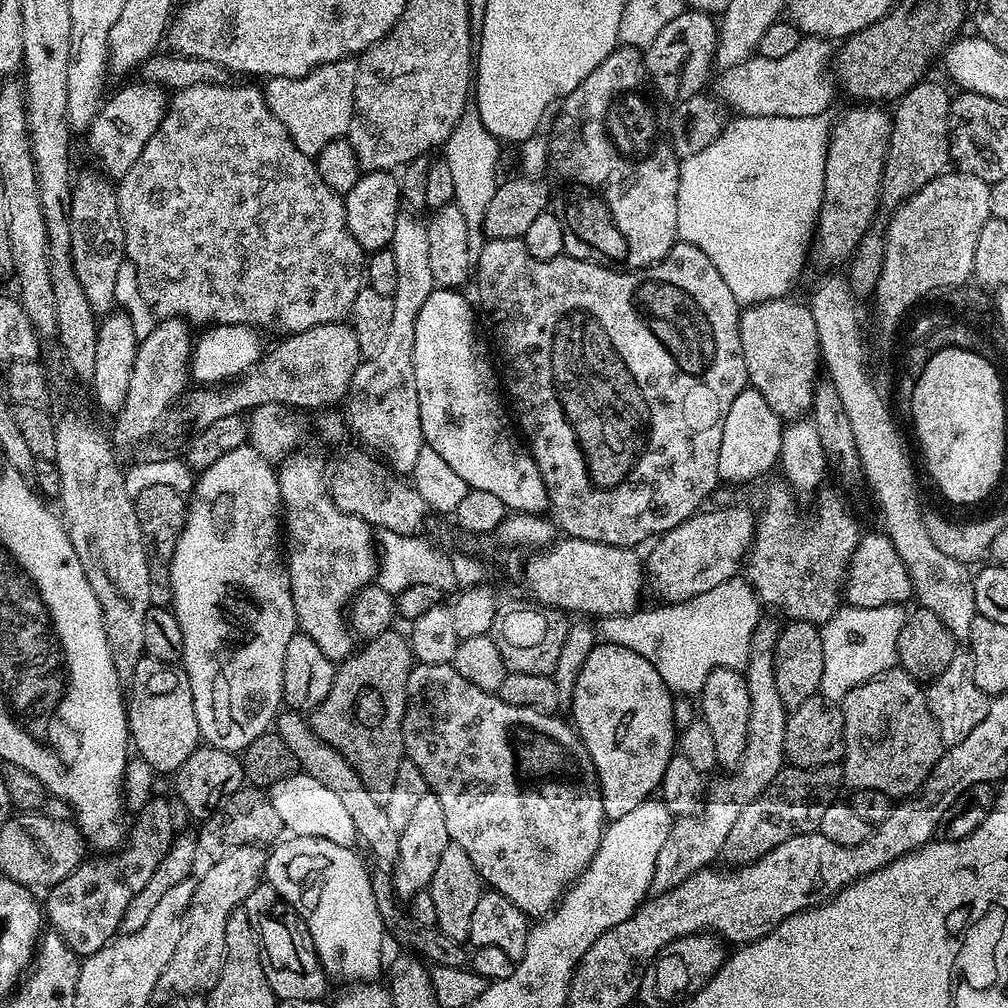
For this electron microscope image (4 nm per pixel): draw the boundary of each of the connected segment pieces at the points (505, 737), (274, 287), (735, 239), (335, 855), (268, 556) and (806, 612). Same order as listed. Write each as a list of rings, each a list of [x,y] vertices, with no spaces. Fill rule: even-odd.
[[[417,663],[412,669],[410,678],[408,679],[408,705],[404,711],[404,755],[407,759],[414,762],[414,766],[418,766],[418,770],[422,770],[422,778],[426,778],[429,789],[436,793],[438,802],[442,802],[442,810],[446,814],[446,830],[448,831],[448,839],[451,843],[462,846],[462,850],[466,850],[466,854],[470,854],[470,862],[474,862],[474,866],[478,870],[481,881],[491,891],[502,894],[506,898],[510,898],[510,902],[514,902],[514,906],[518,906],[518,910],[522,910],[524,915],[529,918],[543,918],[559,904],[560,899],[564,897],[565,892],[580,879],[582,873],[587,871],[600,843],[604,837],[604,829],[606,827],[606,817],[604,815],[604,807],[602,806],[602,794],[600,793],[600,783],[596,777],[596,767],[590,758],[590,754],[586,750],[586,746],[580,740],[575,727],[567,719],[559,720],[561,717],[556,714],[547,712],[539,712],[538,710],[530,710],[526,706],[510,706],[510,702],[502,702],[499,694],[483,692],[478,690],[478,686],[474,686],[471,682],[466,682],[466,678],[462,678],[462,674],[458,674],[458,670],[454,670],[451,664],[422,664]]]
[[[237,82],[224,85],[204,84],[179,89],[169,99],[168,112],[162,118],[158,130],[154,130],[154,138],[150,138],[150,142],[146,142],[146,147],[142,149],[142,154],[138,154],[138,162],[134,162],[134,166],[130,166],[130,170],[124,176],[119,177],[116,197],[118,198],[118,210],[122,218],[122,230],[124,231],[124,254],[126,259],[136,269],[136,275],[139,278],[138,290],[142,290],[142,298],[146,302],[146,306],[150,306],[150,310],[157,318],[179,318],[187,320],[189,325],[192,326],[197,326],[196,324],[200,324],[199,326],[215,326],[218,324],[251,324],[253,326],[261,326],[260,324],[272,324],[277,320],[285,328],[284,332],[291,334],[310,330],[311,327],[322,326],[324,323],[343,321],[351,313],[354,306],[354,298],[360,293],[361,287],[365,283],[366,253],[364,249],[358,246],[358,242],[354,242],[354,234],[350,234],[350,230],[346,226],[346,210],[344,209],[341,193],[330,190],[330,186],[326,186],[326,182],[322,182],[322,178],[318,178],[315,159],[302,154],[302,150],[298,150],[298,146],[294,146],[286,126],[282,126],[282,122],[278,122],[278,118],[274,118],[270,106],[264,101],[263,91],[259,87],[251,88],[248,85],[251,83],[240,83],[244,84],[237,84]]]
[[[827,115],[806,118],[778,118],[777,116],[741,116],[725,127],[724,133],[706,150],[698,150],[698,154],[687,157],[680,165],[680,181],[678,182],[678,230],[677,237],[685,244],[698,246],[710,262],[714,262],[714,270],[722,274],[726,286],[730,286],[730,294],[741,306],[761,304],[767,300],[779,300],[787,297],[792,283],[800,276],[804,268],[804,255],[810,252],[810,241],[814,236],[816,216],[820,213],[820,203],[824,193],[824,171],[826,170],[826,154],[828,153],[828,133],[830,120]]]
[[[289,835],[268,852],[266,880],[304,919],[314,942],[316,957],[325,973],[333,977],[336,975],[340,980],[348,980],[344,982],[372,982],[379,977],[376,975],[380,972],[380,955],[384,952],[386,931],[378,906],[375,905],[374,890],[371,889],[373,873],[356,851],[355,847],[347,848],[338,846],[338,842],[326,842],[326,838]]]
[[[250,446],[230,450],[230,454],[222,454],[218,462],[211,464],[205,472],[199,473],[187,501],[188,517],[184,520],[184,529],[176,543],[170,566],[170,582],[172,583],[171,609],[178,618],[178,626],[182,626],[182,646],[184,659],[182,667],[190,678],[190,690],[194,694],[194,714],[198,714],[198,730],[203,743],[209,748],[221,748],[227,752],[243,753],[244,749],[264,732],[273,727],[274,721],[281,711],[284,691],[282,690],[282,662],[286,662],[286,645],[298,630],[292,587],[288,577],[286,552],[282,547],[282,505],[280,487],[276,477],[277,469],[273,461],[266,459],[258,450]]]
[[[787,487],[784,488],[774,489],[765,498],[764,513],[756,516],[756,537],[752,539],[752,547],[748,550],[742,572],[765,609],[780,608],[781,614],[788,616],[784,618],[789,621],[801,620],[807,624],[823,626],[836,613],[837,608],[841,607],[844,573],[848,570],[848,559],[860,545],[862,531],[860,532],[860,524],[856,521],[855,514],[844,508],[843,498],[836,492],[824,491],[819,493],[820,505],[816,508],[812,525],[803,528],[792,509],[793,493]]]

